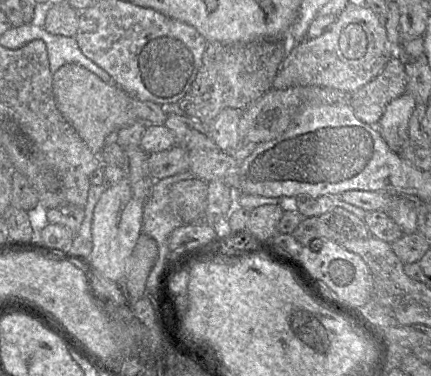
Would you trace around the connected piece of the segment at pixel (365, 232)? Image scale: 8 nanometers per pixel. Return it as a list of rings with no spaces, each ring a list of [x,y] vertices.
[[[342,207],[319,216],[306,217],[292,234],[302,246],[309,245],[316,238],[326,238],[342,245],[348,240],[371,236],[366,223]]]

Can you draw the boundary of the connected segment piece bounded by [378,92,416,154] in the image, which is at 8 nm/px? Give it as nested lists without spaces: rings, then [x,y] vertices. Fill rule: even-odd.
[[[405,92],[386,106],[378,122],[383,139],[398,154],[406,143],[408,124],[415,107],[414,97]]]

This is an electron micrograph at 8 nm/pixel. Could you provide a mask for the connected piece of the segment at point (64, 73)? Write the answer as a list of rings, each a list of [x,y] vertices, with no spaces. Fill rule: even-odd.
[[[64,64],[54,72],[52,78],[58,110],[93,153],[100,155],[110,133],[138,121],[133,97],[116,84],[107,84],[83,66]]]

